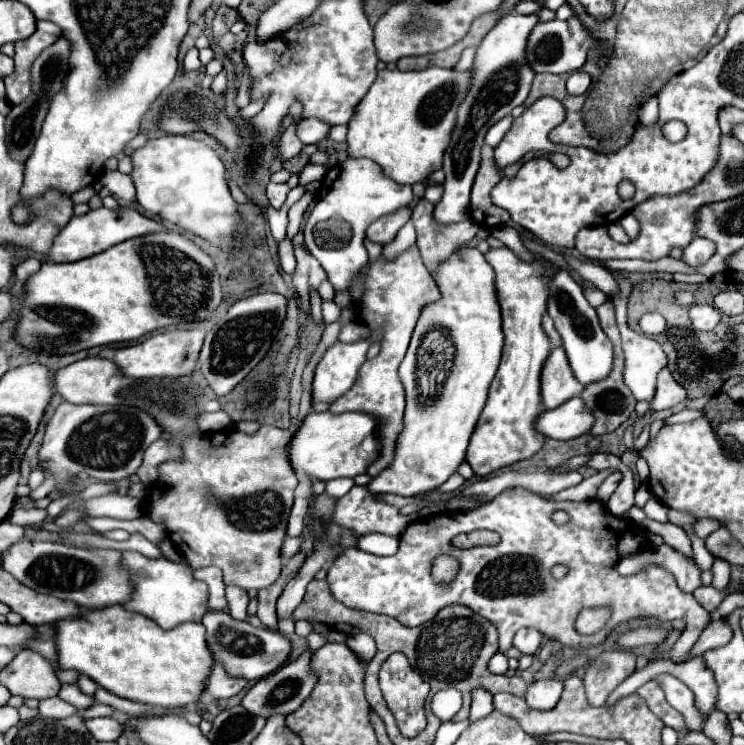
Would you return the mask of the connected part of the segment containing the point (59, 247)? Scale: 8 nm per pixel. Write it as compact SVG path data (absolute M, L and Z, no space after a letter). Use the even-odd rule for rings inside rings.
M101 206L97 210L89 210L85 216L73 216L69 220L69 224L55 238L53 248L49 250L47 258L49 258L49 262L77 262L81 258L99 254L119 242L125 242L129 238L139 238L139 236L147 236L153 232L169 232L169 230L161 222L151 220L133 208L119 208L117 212L113 212L105 206Z

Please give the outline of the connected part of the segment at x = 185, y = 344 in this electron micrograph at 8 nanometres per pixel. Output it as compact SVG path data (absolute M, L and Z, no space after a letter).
M199 328L169 330L169 332L153 334L133 346L105 348L99 352L99 356L113 360L125 372L125 376L131 376L131 378L181 378L181 376L195 372L203 338L205 338L205 332Z

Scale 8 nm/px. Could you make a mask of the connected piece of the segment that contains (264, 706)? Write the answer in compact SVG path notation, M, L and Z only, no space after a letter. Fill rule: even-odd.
M303 652L297 660L281 666L277 672L269 674L267 678L261 678L245 694L245 698L241 700L241 706L247 712L251 712L255 716L261 716L261 718L269 718L273 714L283 714L283 716L291 714L293 710L297 710L303 704L303 700L311 694L311 690L313 690L313 686L317 682L317 676L313 676L309 664L311 664L311 652Z

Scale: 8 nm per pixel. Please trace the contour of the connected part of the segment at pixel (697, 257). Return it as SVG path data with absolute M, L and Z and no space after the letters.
M693 238L691 244L683 248L681 260L687 266L697 268L697 266L703 266L713 254L715 254L715 244L711 240L707 240L707 238Z

